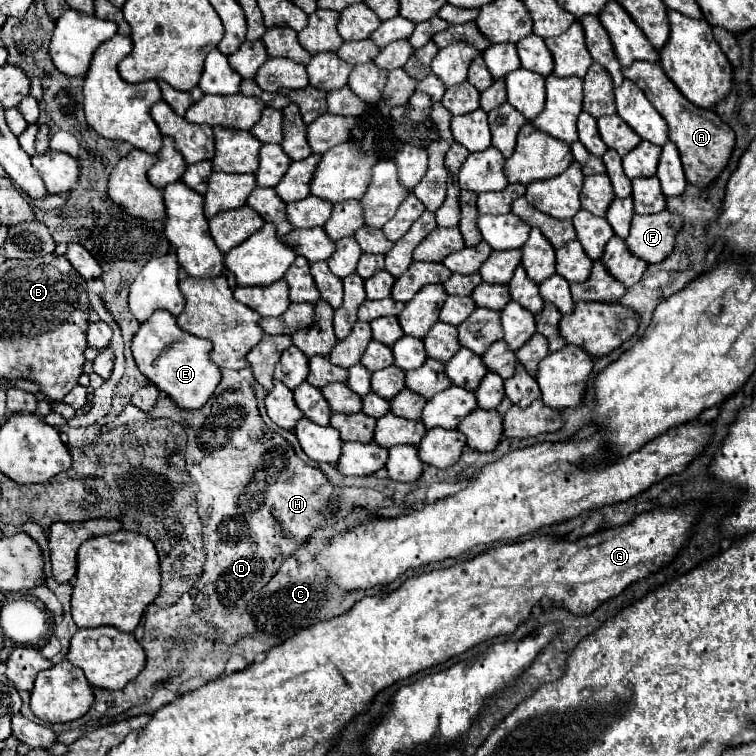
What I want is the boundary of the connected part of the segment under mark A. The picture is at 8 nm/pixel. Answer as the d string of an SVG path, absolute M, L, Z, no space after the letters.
M633 62L631 68L623 68L623 76L633 80L655 106L655 110L665 118L669 126L671 142L677 144L681 152L681 162L685 168L685 178L689 184L705 188L723 172L729 156L735 148L735 134L727 122L723 122L713 110L703 110L685 100L685 96L675 88L659 64Z

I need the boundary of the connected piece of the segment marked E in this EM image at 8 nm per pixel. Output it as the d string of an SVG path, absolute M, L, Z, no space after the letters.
M155 310L155 314L141 324L133 338L133 358L141 370L161 392L171 396L179 408L195 410L203 406L215 392L221 370L209 358L211 340L197 338L177 326L177 318L167 310Z

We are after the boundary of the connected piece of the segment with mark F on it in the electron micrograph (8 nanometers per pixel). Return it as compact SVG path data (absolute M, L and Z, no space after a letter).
M669 210L651 216L633 216L627 236L629 250L649 264L663 262L675 246L675 236L683 226L683 218Z

